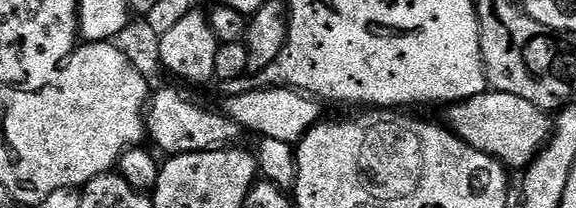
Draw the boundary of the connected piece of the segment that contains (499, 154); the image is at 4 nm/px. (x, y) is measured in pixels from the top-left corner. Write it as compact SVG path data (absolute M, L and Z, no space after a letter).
M488 89L482 95L454 104L448 111L451 112L448 113L446 122L454 134L458 135L460 139L464 139L473 149L484 151L487 155L499 160L508 169L530 167L540 151L547 146L547 140L553 134L553 123L548 112L533 105L533 101L525 101L525 97L513 97L513 93L501 93Z

